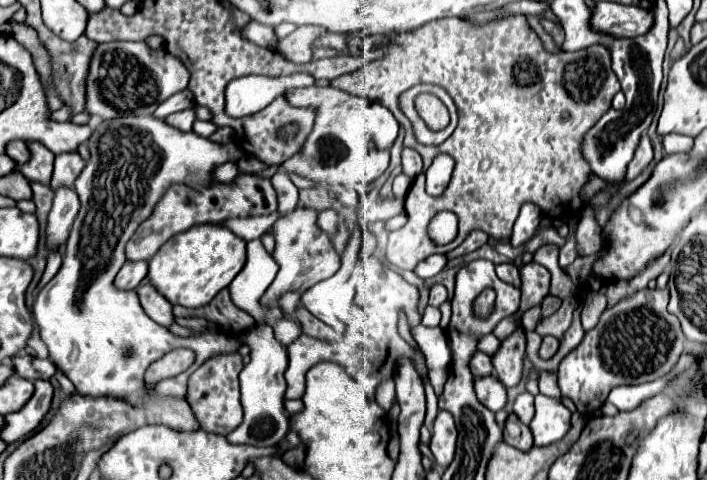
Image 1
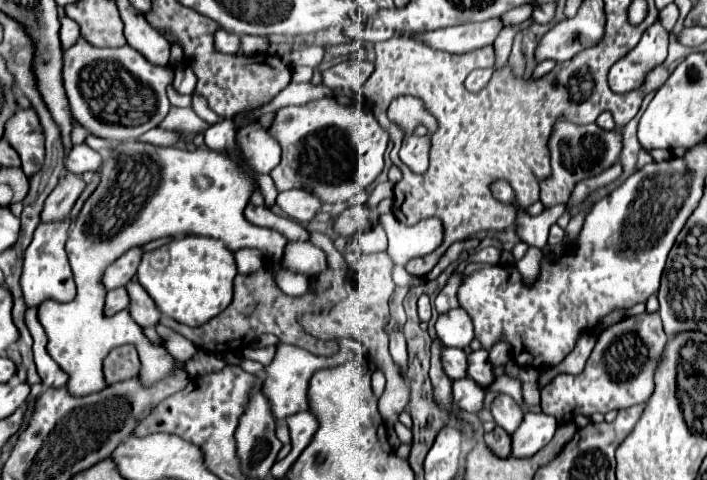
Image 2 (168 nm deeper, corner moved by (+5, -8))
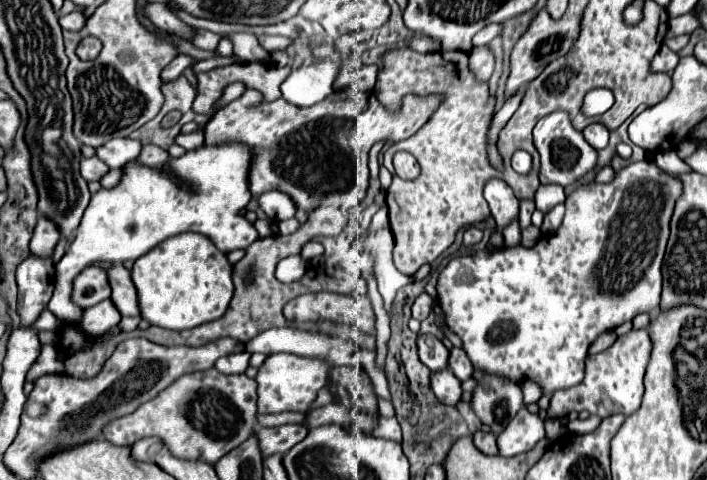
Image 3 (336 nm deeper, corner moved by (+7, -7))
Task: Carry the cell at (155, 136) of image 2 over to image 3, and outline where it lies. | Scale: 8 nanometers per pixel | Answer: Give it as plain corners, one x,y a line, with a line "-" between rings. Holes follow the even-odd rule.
133,138
123,140
109,140
103,148
95,150
97,158
101,158
109,168
123,168
125,162
137,158
141,152
141,142

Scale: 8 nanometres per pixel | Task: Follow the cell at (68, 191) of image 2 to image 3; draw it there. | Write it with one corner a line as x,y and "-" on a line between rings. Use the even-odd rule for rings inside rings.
39,216
37,220
37,228
33,232
31,238
31,250
37,256
49,256
55,248
55,244
59,242
61,232
57,230
57,226
51,220
45,220
45,216

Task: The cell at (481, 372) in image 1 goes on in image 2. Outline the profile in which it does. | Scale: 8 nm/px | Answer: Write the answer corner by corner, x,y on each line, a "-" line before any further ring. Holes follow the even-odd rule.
453,347
441,349
441,365
449,379
467,377
467,355
463,349
453,349

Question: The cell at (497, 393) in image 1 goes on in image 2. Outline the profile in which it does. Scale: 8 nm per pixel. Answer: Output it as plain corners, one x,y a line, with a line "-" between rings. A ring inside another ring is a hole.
469,377
453,381
453,403
463,411
477,413
483,407
483,395
483,389

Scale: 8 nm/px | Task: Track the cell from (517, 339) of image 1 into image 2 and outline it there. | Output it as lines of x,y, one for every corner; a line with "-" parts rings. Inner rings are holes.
479,349
467,355
467,375
481,387
487,387
493,381
493,369
487,357
489,353
485,349

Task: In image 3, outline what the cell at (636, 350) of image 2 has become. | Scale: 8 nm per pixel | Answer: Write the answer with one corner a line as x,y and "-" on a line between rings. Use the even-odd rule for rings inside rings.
643,328
619,336
607,350
587,356
583,382
573,388
553,392
547,408
547,418
563,418
569,412
581,412
581,410
587,410
601,418
607,418
611,414
625,414
625,416
633,414
641,406
643,376
651,350
653,342
649,340
647,328

